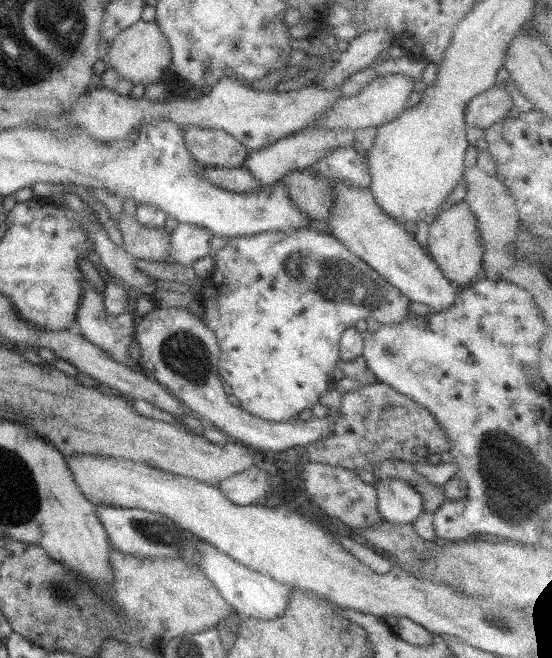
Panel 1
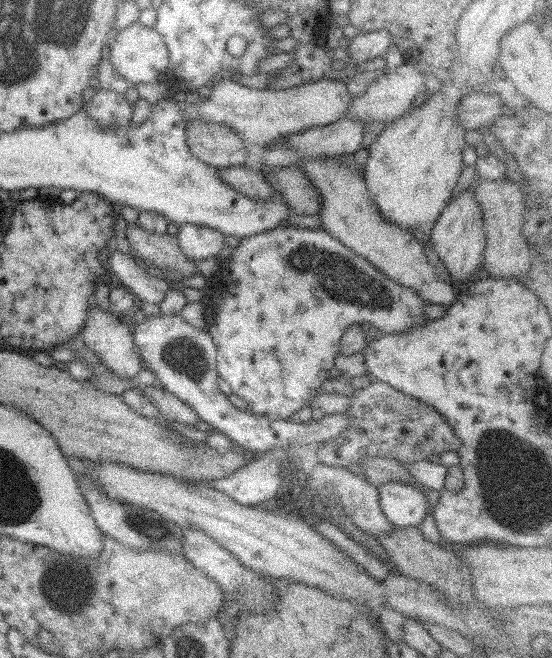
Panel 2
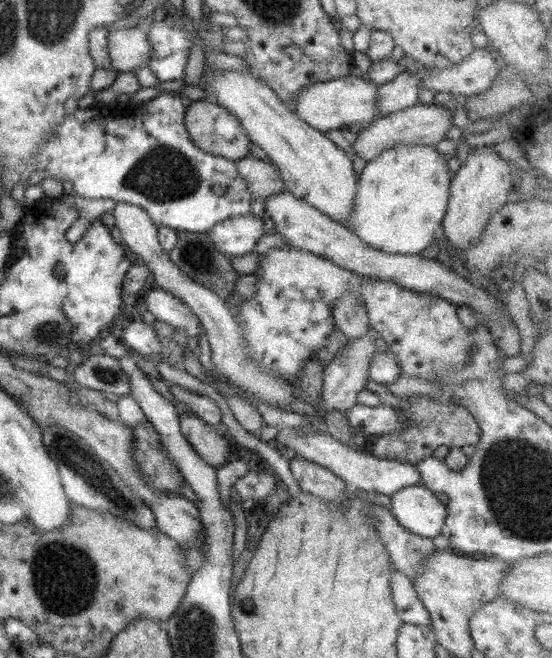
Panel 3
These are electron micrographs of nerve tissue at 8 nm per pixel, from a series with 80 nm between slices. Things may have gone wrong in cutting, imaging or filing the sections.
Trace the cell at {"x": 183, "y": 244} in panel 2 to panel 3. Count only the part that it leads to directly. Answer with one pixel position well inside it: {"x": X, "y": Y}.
{"x": 237, "y": 237}

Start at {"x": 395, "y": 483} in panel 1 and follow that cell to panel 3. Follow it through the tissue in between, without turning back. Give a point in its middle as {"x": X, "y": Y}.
{"x": 416, "y": 508}

